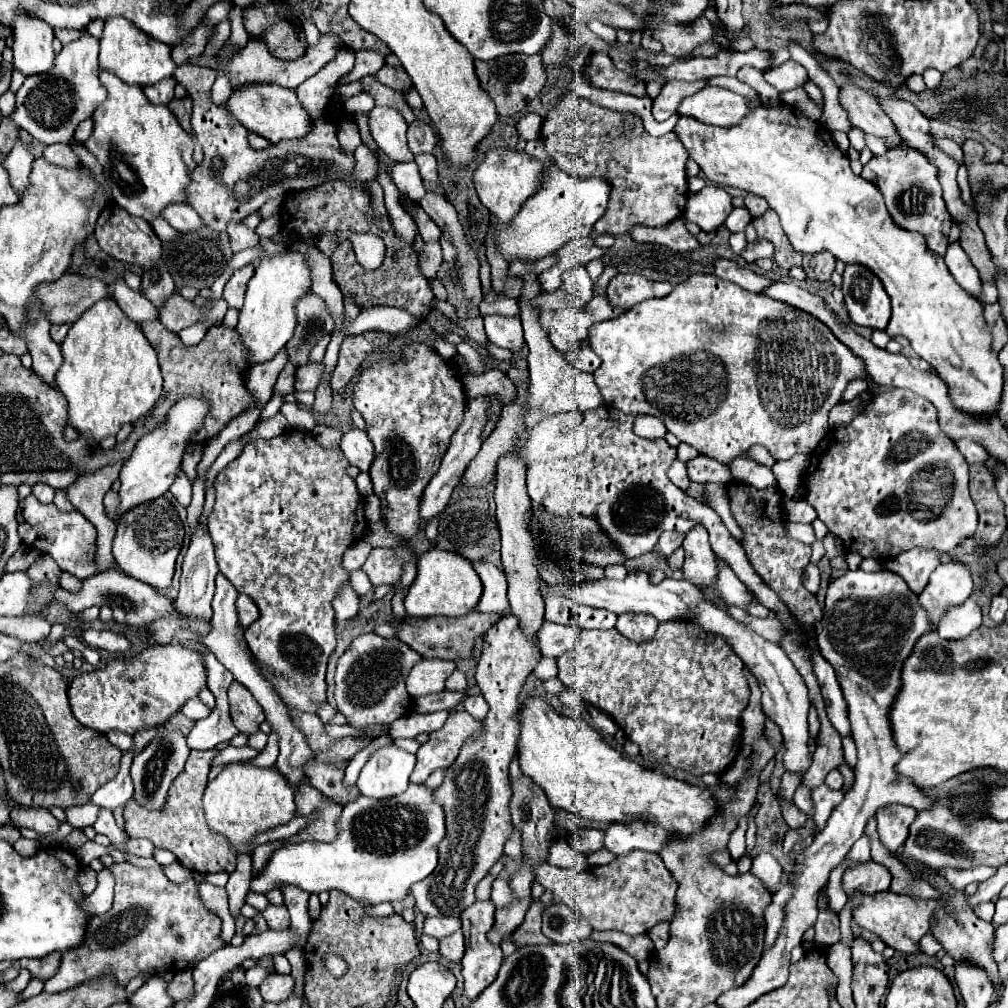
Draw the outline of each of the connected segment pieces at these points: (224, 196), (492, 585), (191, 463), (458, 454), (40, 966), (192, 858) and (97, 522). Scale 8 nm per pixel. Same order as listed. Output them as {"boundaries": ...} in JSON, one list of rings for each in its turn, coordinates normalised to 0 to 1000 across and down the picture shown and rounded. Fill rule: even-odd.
{"boundaries":[[[[180,63],[174,67],[172,77],[186,89],[191,99],[189,125],[195,141],[201,147],[201,161],[191,169],[189,183],[184,188],[184,200],[193,206],[203,224],[211,228],[223,228],[227,218],[241,218],[249,210],[257,208],[269,194],[285,192],[291,188],[311,187],[326,179],[350,181],[350,153],[342,153],[336,147],[334,127],[324,119],[316,119],[305,137],[281,139],[269,143],[263,149],[251,149],[245,141],[245,129],[237,121],[225,115],[221,105],[211,103],[209,83],[213,71],[195,63]]],[[[469,558],[469,562],[475,567],[477,577],[479,577],[479,591],[477,591],[471,607],[475,607],[475,609],[505,607],[501,569],[487,558]]],[[[188,440],[186,446],[184,446],[184,452],[182,452],[180,464],[184,466],[184,470],[188,470],[189,476],[193,476],[193,472],[195,472],[195,470],[193,470],[193,464],[195,464],[199,452],[201,452],[201,446],[199,446],[199,444],[201,444],[199,440]]],[[[479,393],[469,395],[469,397],[463,399],[459,421],[457,421],[457,423],[453,425],[453,429],[449,431],[447,440],[445,440],[445,446],[443,446],[443,450],[439,452],[438,464],[436,464],[436,468],[428,474],[428,478],[424,480],[424,484],[422,484],[422,488],[420,488],[420,494],[418,494],[418,498],[416,498],[416,512],[418,512],[418,516],[428,516],[428,514],[432,514],[432,512],[443,502],[443,498],[445,498],[445,494],[447,494],[447,488],[449,488],[449,484],[455,480],[455,476],[457,476],[457,472],[459,472],[463,460],[465,460],[465,458],[471,454],[471,450],[475,448],[475,444],[477,444],[477,435],[475,435],[475,433],[477,433],[479,423],[483,421],[483,413],[481,413],[483,403],[485,403],[485,401],[483,401],[483,397],[481,397]]],[[[59,944],[49,946],[47,950],[37,950],[37,952],[23,950],[23,952],[19,952],[21,960],[29,962],[33,970],[43,970],[43,974],[45,974],[45,972],[49,972],[49,970],[57,964],[59,954],[61,954],[61,946],[59,946]]],[[[214,742],[209,744],[189,744],[182,766],[174,772],[166,788],[166,800],[162,804],[146,804],[138,800],[134,792],[124,796],[122,812],[124,825],[130,831],[146,831],[156,841],[164,841],[176,849],[176,853],[195,865],[231,865],[235,847],[229,843],[229,835],[225,831],[205,823],[203,808],[201,808],[201,784],[205,780],[205,770],[209,763],[209,755],[217,747]]],[[[114,458],[110,462],[104,462],[92,470],[86,470],[86,472],[80,472],[72,482],[66,484],[66,494],[70,496],[70,500],[74,502],[74,506],[78,506],[94,524],[96,524],[96,562],[98,562],[98,567],[106,567],[106,565],[112,565],[114,563],[114,556],[112,556],[112,550],[110,550],[110,538],[112,538],[112,532],[114,532],[114,518],[104,510],[104,502],[102,502],[102,492],[104,488],[110,484],[110,480],[118,474],[118,468],[122,464],[124,458]]]]}

